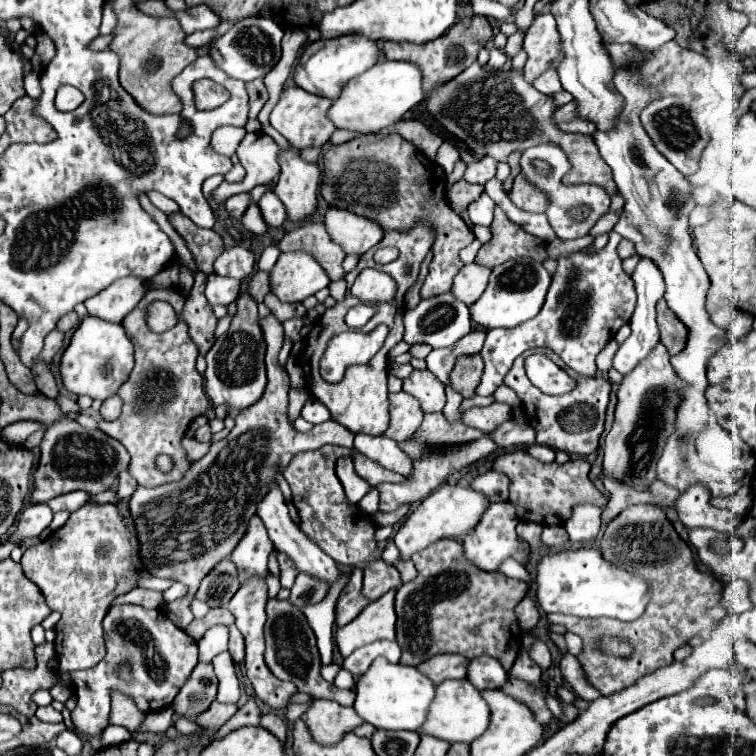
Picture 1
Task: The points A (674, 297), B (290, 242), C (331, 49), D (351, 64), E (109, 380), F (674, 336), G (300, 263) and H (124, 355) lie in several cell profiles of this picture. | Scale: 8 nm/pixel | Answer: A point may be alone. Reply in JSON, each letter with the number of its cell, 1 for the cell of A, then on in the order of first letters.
{"A":1,"B":2,"C":3,"D":3,"E":4,"F":5,"G":6,"H":4}

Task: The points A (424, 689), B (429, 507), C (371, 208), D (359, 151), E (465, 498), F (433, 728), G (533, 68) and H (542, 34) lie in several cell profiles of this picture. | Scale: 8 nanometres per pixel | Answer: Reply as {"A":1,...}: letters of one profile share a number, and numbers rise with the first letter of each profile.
{"A":1,"B":2,"C":3,"D":3,"E":2,"F":4,"G":5,"H":5}

